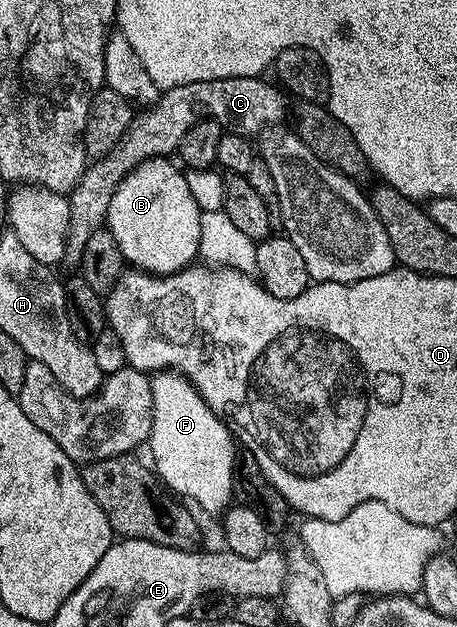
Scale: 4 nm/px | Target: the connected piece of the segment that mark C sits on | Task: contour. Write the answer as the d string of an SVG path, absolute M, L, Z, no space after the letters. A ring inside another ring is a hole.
M225 78L224 80L200 80L196 84L180 84L176 88L165 91L153 106L139 111L122 141L106 154L95 159L82 174L77 188L71 191L70 214L71 229L66 237L65 265L81 267L82 253L88 244L92 232L100 230L106 221L108 205L116 188L144 159L165 158L173 155L178 149L180 140L184 140L184 132L192 128L202 118L215 118L222 125L223 131L232 134L258 136L271 128L277 127L282 117L287 117L286 98L277 90L277 85L269 86L256 78Z

